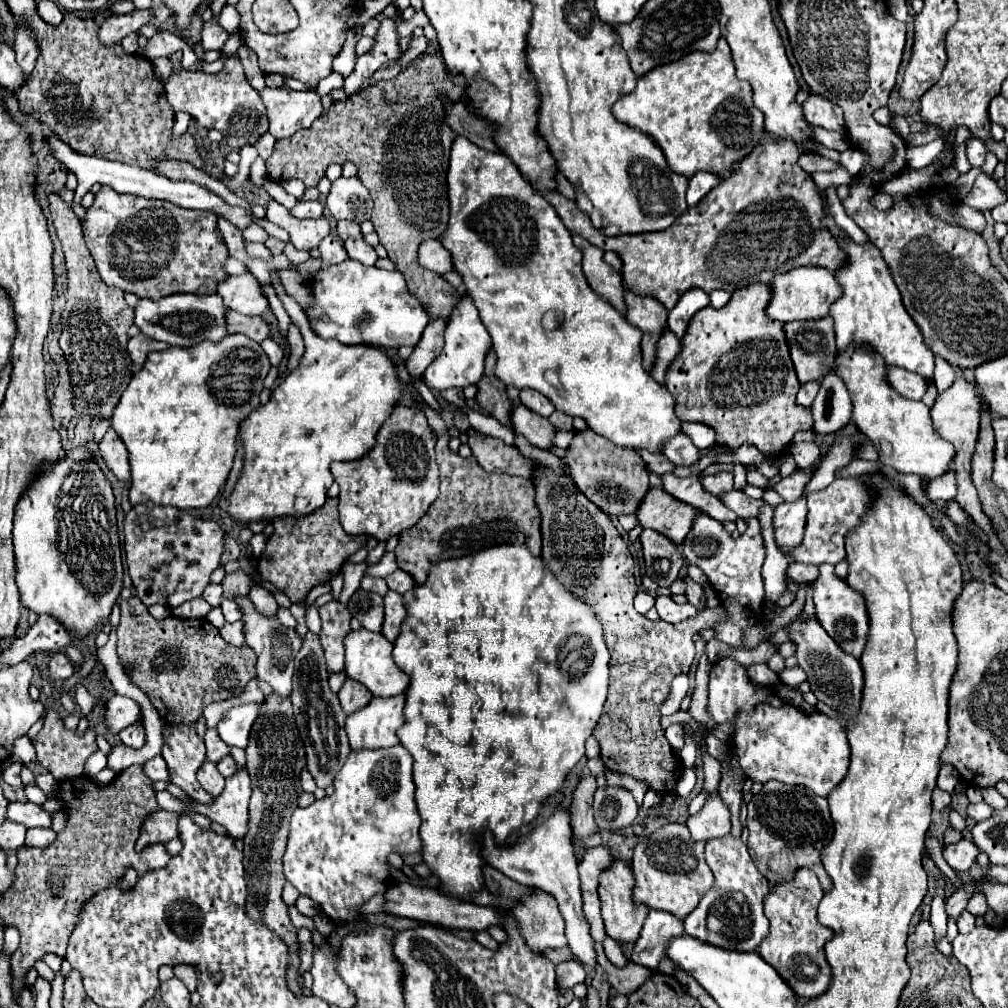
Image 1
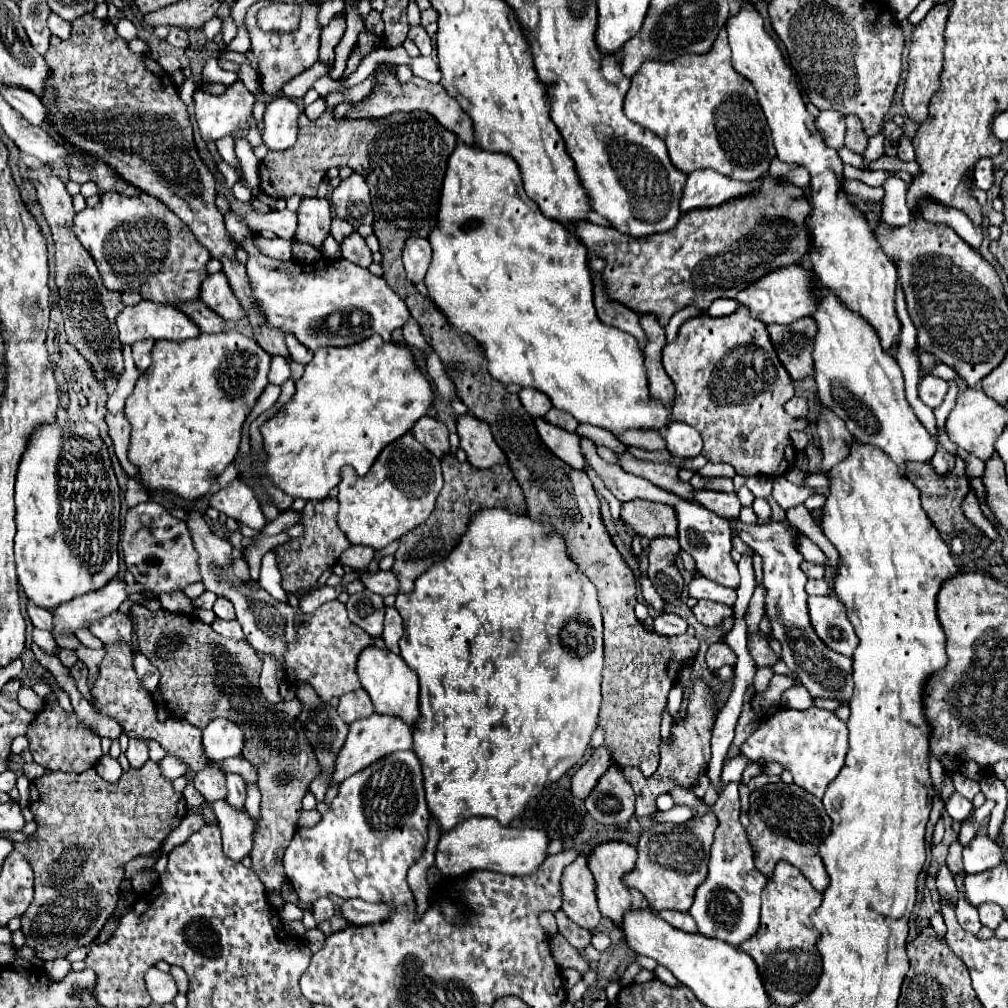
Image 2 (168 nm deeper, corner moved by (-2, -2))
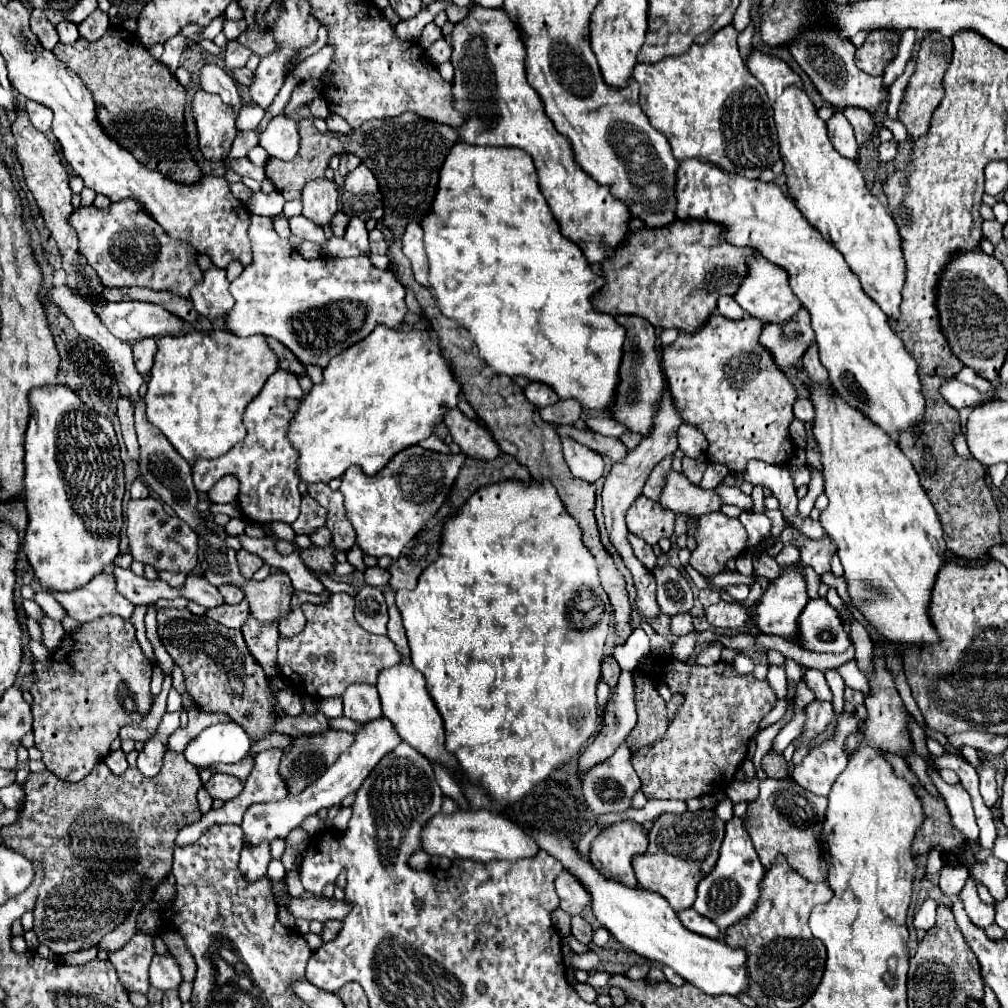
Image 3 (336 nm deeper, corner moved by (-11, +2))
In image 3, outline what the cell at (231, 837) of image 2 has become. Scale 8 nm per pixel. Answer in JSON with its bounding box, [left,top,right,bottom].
[239,845,271,881]

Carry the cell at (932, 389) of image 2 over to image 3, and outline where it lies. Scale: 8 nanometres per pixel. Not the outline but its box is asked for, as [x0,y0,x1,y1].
[941,379,987,409]

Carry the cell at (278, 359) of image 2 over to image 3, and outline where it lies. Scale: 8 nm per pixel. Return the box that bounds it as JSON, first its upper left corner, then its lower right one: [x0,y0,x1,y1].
[193,369,303,525]

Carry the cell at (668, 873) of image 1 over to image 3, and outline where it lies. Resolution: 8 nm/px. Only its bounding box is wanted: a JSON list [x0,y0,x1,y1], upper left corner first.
[633,809,725,911]

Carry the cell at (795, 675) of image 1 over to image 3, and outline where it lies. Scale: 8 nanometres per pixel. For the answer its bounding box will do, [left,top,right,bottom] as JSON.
[631,659,775,801]

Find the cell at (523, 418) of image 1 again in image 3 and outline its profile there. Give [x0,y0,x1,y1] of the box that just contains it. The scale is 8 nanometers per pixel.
[563,441,603,483]

